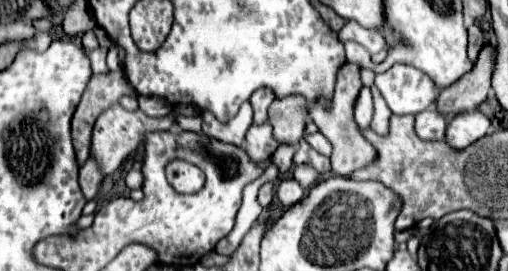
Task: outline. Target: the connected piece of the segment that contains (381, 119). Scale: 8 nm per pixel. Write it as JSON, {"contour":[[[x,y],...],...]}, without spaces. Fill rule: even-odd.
{"contour":[[[372,85],[372,99],[374,99],[374,117],[370,123],[370,129],[378,135],[386,135],[388,133],[388,123],[390,123],[390,109],[386,109],[386,101],[380,95],[380,91]]]}

